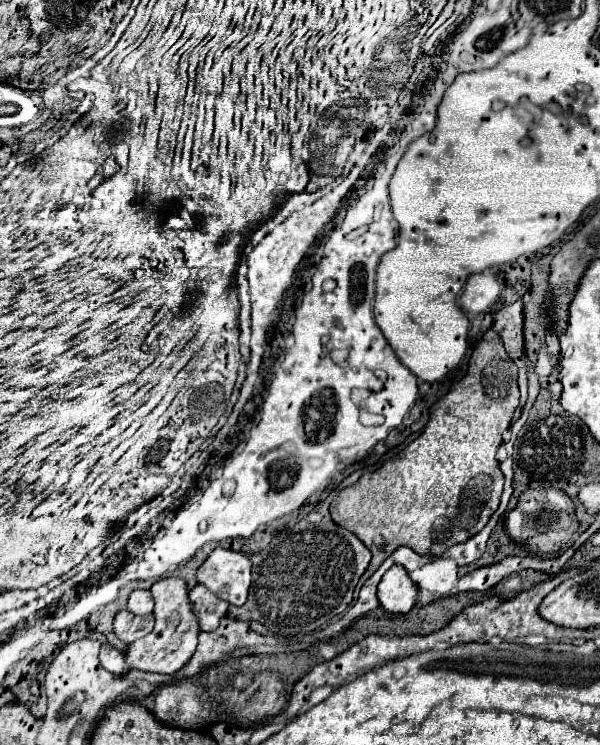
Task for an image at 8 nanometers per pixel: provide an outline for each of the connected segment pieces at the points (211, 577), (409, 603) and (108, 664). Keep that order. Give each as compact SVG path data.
M215 548L199 566L197 582L207 586L221 600L243 606L251 588L251 560L241 552Z
M395 564L387 570L383 580L379 582L379 602L391 614L405 614L413 608L419 596L417 584L411 580L409 572Z
M103 644L101 646L101 654L99 654L99 660L103 664L105 670L109 670L111 674L115 676L121 676L123 674L123 666L125 666L125 654L117 648L113 648L111 644Z

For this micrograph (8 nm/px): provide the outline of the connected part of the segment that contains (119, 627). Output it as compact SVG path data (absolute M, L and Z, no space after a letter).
M121 610L117 616L115 616L115 636L125 642L125 644L131 644L143 636L147 636L153 626L155 626L155 616L153 614L147 614L147 616L137 616L137 614L131 614L129 610Z

